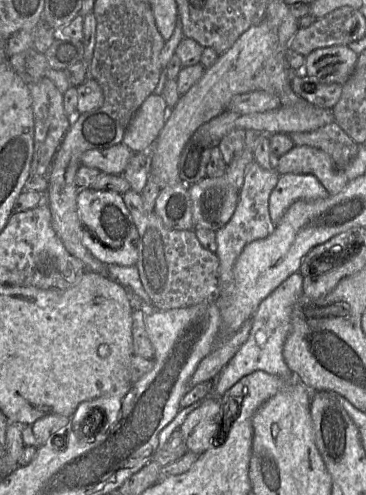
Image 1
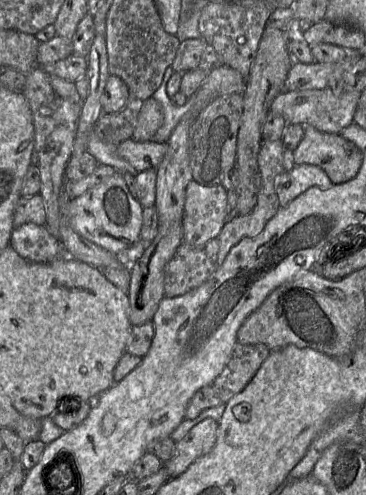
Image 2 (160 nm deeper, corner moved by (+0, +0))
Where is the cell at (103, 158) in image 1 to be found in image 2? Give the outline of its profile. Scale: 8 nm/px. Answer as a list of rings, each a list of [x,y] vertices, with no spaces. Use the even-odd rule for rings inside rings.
[[[132,138],[120,143],[117,147],[118,155],[133,167],[136,174],[149,168],[156,169],[166,151],[166,143],[137,142]]]

